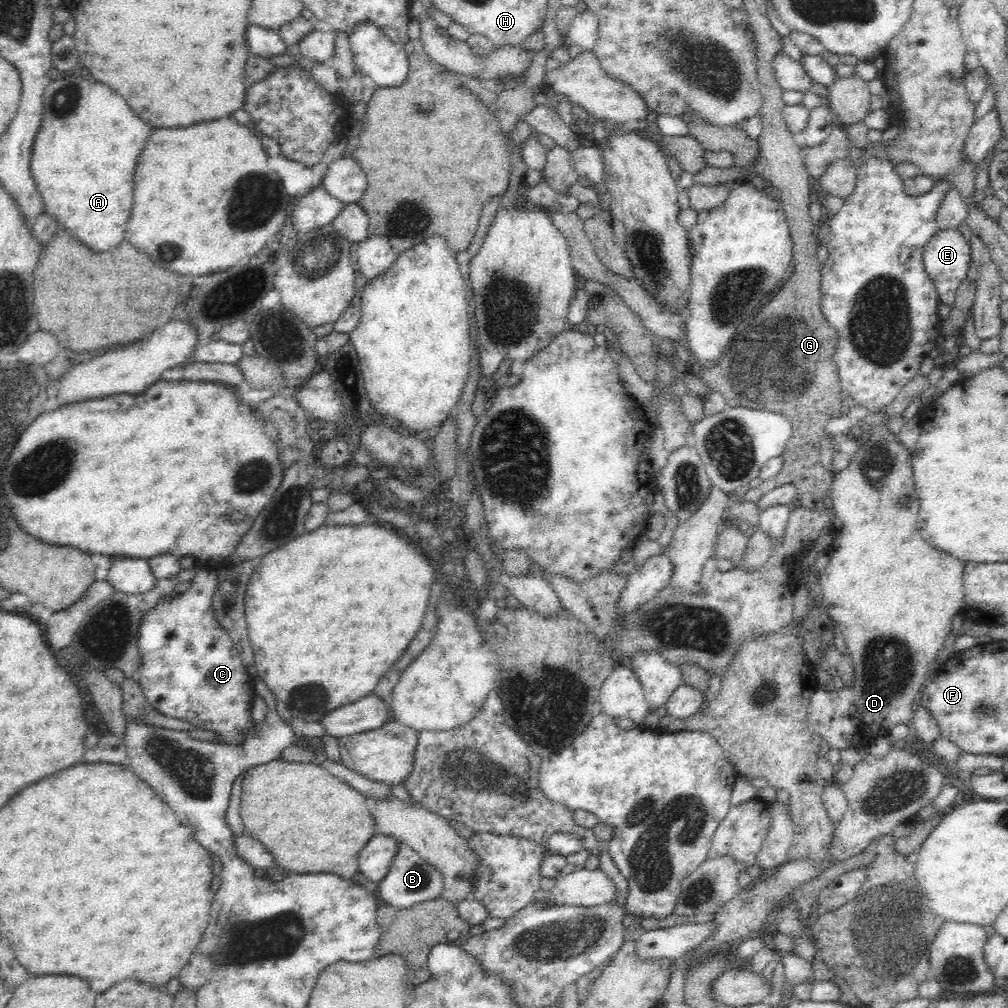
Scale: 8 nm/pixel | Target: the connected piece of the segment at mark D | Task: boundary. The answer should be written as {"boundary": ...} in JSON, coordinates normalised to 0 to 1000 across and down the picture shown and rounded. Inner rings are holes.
{"boundary":[[[865,423],[859,429],[859,436],[852,440],[852,444],[844,453],[843,460],[834,467],[827,469],[826,478],[822,488],[826,494],[827,518],[822,525],[822,530],[827,539],[819,546],[823,553],[823,560],[816,565],[817,571],[813,571],[813,581],[816,587],[814,599],[823,614],[828,615],[833,622],[836,632],[836,641],[842,647],[844,657],[844,677],[839,678],[836,683],[817,685],[817,681],[811,682],[804,689],[802,706],[799,710],[800,725],[813,728],[815,735],[824,744],[836,745],[838,742],[855,743],[862,741],[867,732],[878,730],[883,723],[892,718],[902,719],[908,703],[912,698],[915,683],[922,677],[923,661],[931,653],[933,645],[937,643],[937,635],[944,628],[944,615],[946,611],[953,608],[956,601],[956,578],[955,565],[957,559],[944,551],[931,546],[925,542],[919,542],[915,538],[911,526],[909,526],[909,514],[911,514],[911,498],[909,498],[909,486],[907,486],[907,474],[905,474],[905,460],[903,460],[903,449],[892,439],[889,433],[881,428],[879,423]]]}

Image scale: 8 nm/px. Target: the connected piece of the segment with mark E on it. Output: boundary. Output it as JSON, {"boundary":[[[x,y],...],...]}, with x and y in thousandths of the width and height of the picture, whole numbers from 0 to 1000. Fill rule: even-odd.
{"boundary":[[[931,228],[916,248],[916,262],[935,302],[945,302],[950,283],[959,275],[962,243],[950,228]]]}

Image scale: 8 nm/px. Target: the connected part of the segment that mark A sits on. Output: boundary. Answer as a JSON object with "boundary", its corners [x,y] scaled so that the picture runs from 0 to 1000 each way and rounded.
{"boundary":[[[77,71],[63,73],[50,80],[43,93],[43,108],[42,121],[31,145],[29,166],[43,200],[44,211],[63,224],[65,230],[79,242],[93,250],[107,250],[123,236],[131,206],[135,157],[151,127],[135,117],[125,101],[107,85],[89,77],[82,78]]]}

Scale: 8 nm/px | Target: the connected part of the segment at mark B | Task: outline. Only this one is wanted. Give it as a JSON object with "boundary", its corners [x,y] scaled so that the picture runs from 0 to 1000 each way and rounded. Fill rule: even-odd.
{"boundary":[[[396,835],[395,845],[391,849],[387,863],[383,870],[374,877],[372,888],[375,890],[376,897],[401,903],[411,899],[414,895],[423,895],[435,890],[440,882],[439,869],[436,863],[404,837]]]}

